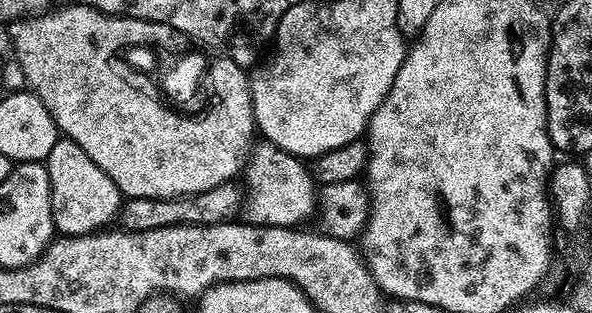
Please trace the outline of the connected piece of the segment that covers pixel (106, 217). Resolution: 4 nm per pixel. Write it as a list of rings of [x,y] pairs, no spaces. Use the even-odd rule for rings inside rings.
[[[58,138],[55,149],[51,149],[51,153],[43,162],[47,169],[47,177],[51,181],[53,225],[62,236],[92,235],[108,228],[109,222],[112,219],[114,222],[120,216],[123,202],[120,189],[115,185],[115,181],[111,181],[111,177],[107,177],[107,173],[103,173],[103,169],[99,169],[99,165],[95,165],[95,161],[91,161],[91,157],[87,157],[87,153],[83,153],[83,149],[79,149],[79,145],[75,145],[75,141]]]

